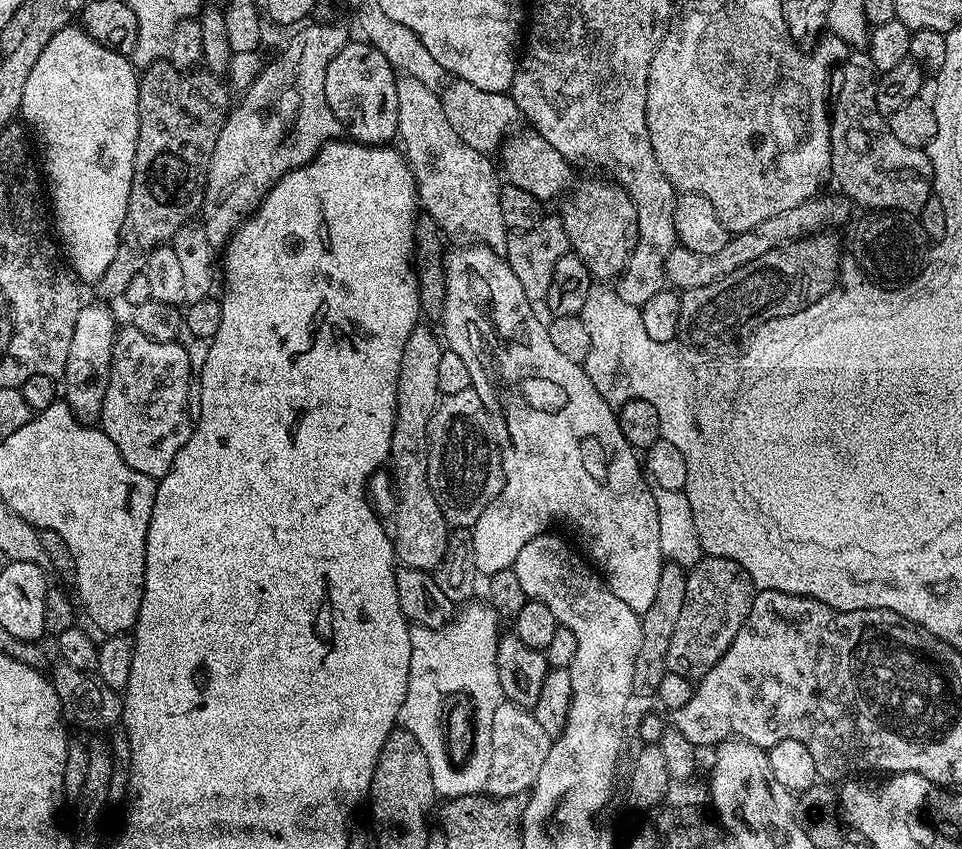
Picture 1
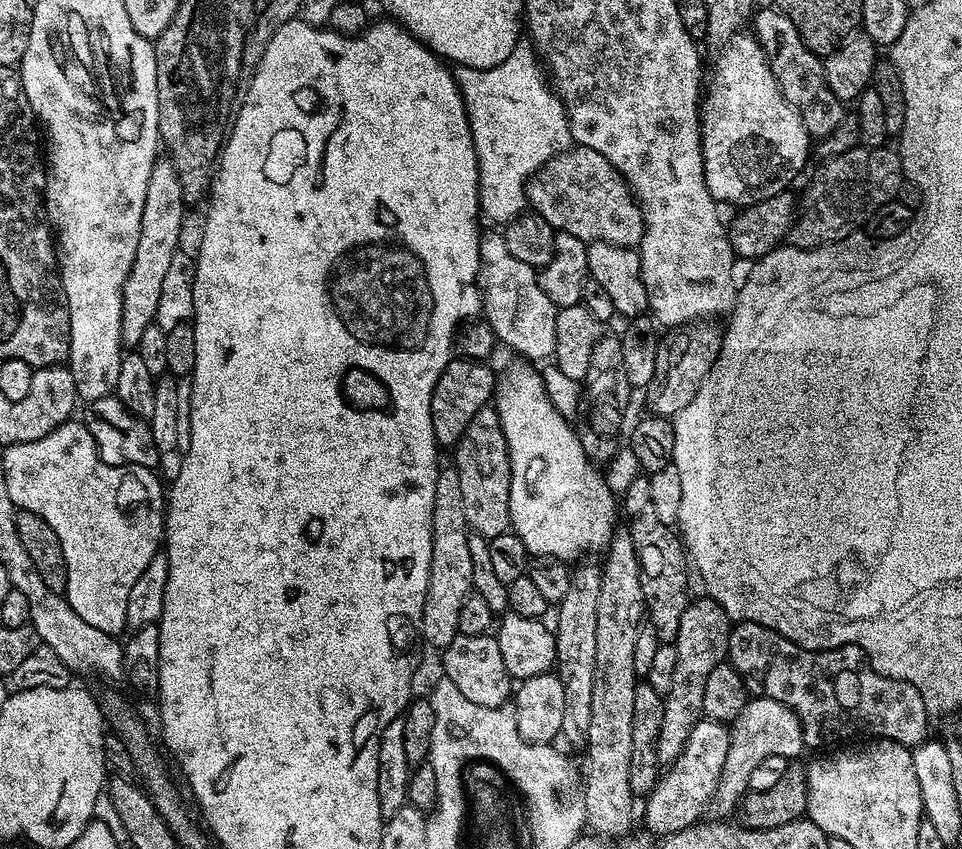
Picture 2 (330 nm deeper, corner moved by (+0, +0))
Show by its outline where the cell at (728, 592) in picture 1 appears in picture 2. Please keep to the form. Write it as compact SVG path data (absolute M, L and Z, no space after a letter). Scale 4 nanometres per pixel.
M693 599L682 614L682 626L678 626L675 638L678 662L674 665L674 683L670 685L670 694L664 698L662 730L658 730L656 758L661 762L676 760L690 738L690 730L703 717L702 693L706 687L706 677L714 666L725 663L728 655L728 634L730 621L722 606L714 599Z

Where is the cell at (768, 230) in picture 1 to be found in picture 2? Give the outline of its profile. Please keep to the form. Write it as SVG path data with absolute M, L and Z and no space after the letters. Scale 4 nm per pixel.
M859 147L846 154L838 154L831 160L825 160L819 166L820 173L807 181L808 189L804 197L799 197L798 211L794 216L794 223L788 231L787 243L793 248L821 248L823 244L834 244L837 240L845 240L853 232L859 232L867 225L871 218L881 208L901 194L900 187L906 184L904 167L900 161L899 151L890 150L891 147L866 148Z

